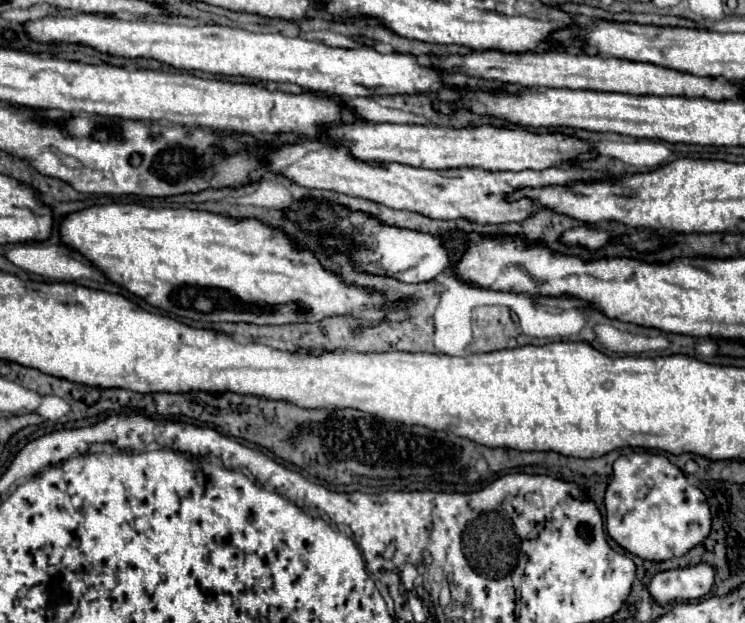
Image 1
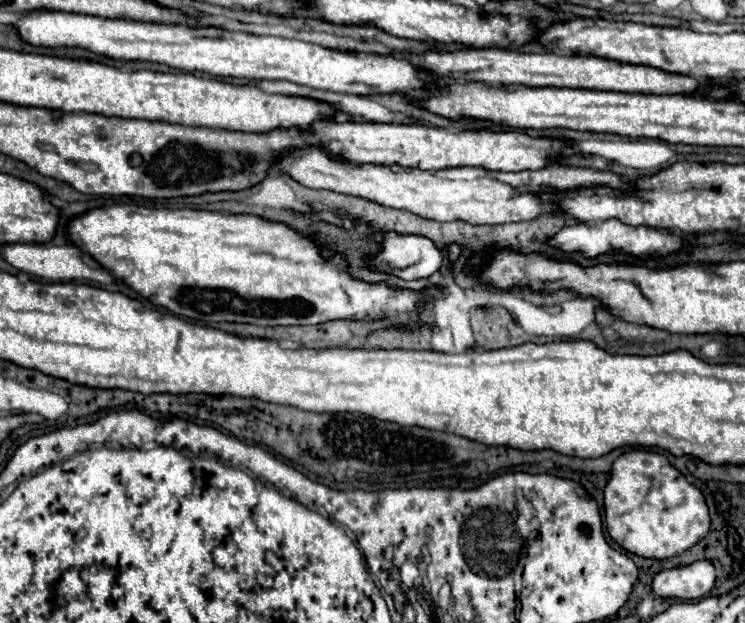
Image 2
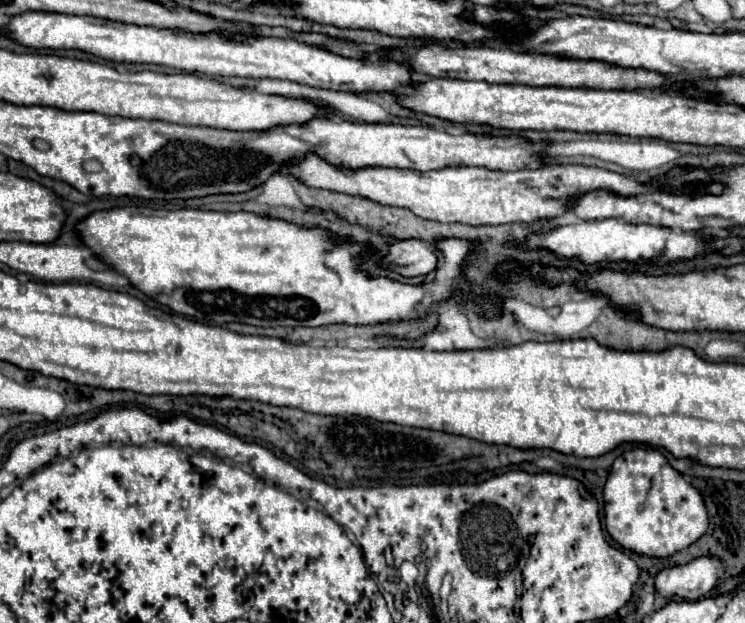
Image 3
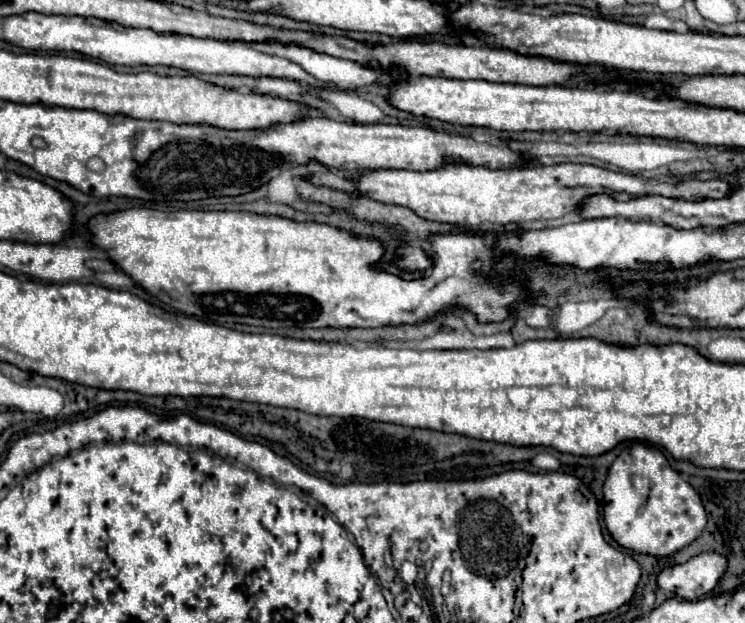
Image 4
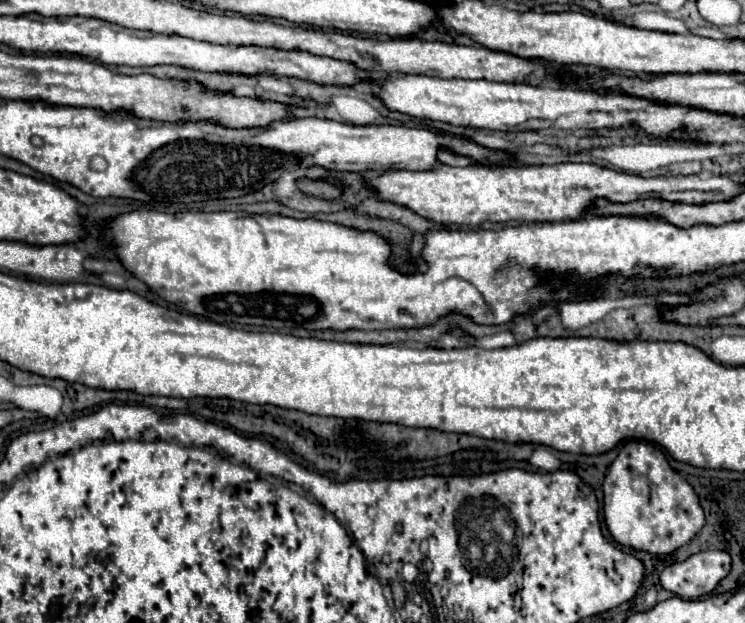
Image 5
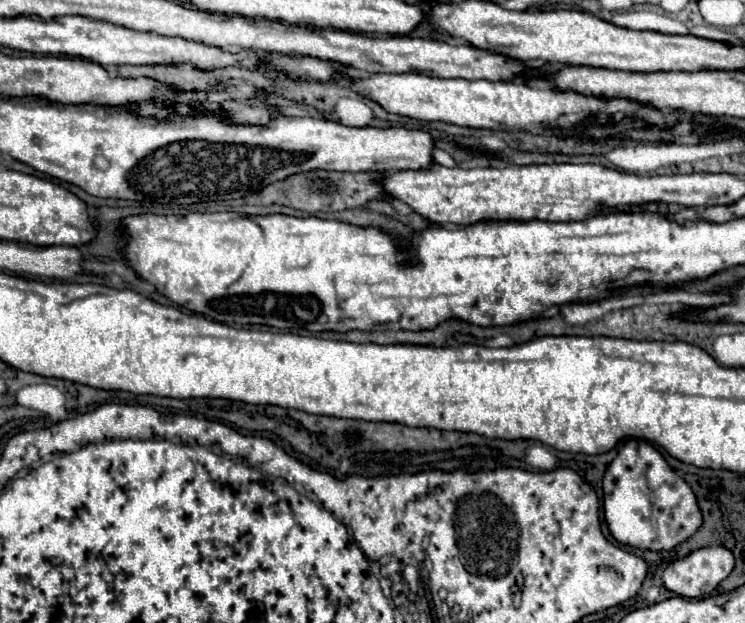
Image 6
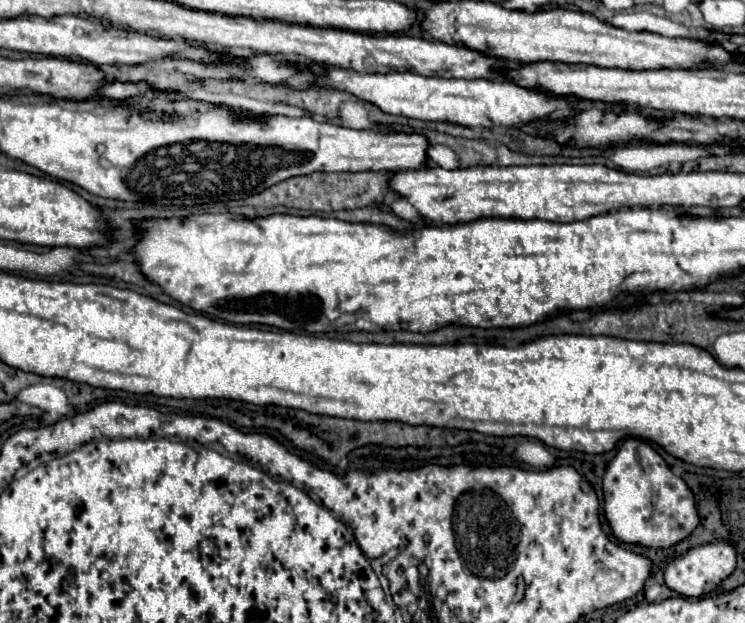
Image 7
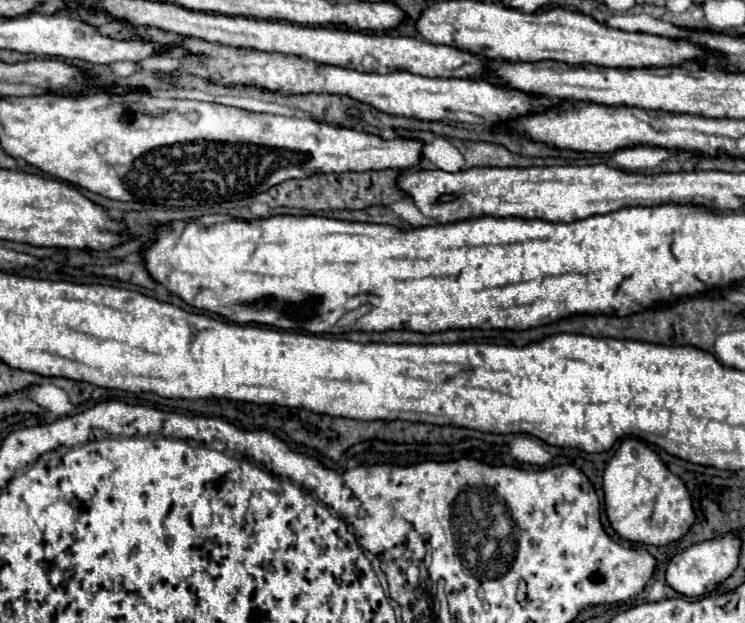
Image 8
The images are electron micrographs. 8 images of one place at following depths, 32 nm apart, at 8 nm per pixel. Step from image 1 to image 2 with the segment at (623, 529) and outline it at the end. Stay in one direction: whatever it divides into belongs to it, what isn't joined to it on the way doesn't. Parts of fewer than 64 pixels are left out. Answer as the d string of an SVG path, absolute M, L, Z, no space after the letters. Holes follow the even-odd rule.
M632 450L616 458L604 490L604 512L610 538L624 550L652 560L682 554L710 530L710 514L702 492L658 452Z

